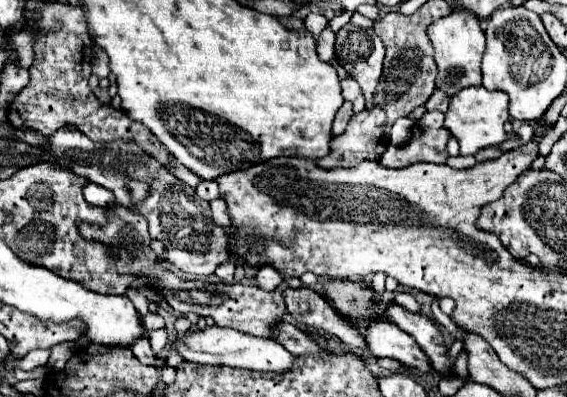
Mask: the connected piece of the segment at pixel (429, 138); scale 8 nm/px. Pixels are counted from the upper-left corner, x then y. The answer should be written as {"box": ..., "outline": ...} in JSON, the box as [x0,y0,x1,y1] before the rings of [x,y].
{"box":[380,111,450,169],"outline":[[[426,111],[420,119],[422,127],[420,133],[414,133],[406,145],[388,147],[380,157],[382,167],[402,169],[412,163],[430,161],[444,165],[448,159],[446,143],[450,139],[448,131],[444,129],[444,113],[440,111]]]}

